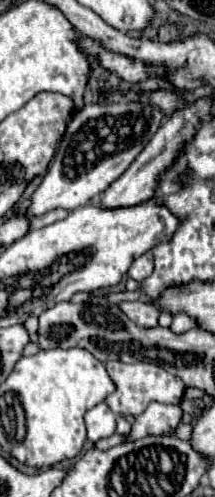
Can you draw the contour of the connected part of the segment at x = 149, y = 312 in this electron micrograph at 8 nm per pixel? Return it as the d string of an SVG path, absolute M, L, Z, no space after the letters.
M141 299L141 301L135 301L135 303L123 301L123 303L119 303L119 307L139 327L155 327L157 325L157 317L161 313L161 309L155 303L147 301L147 299Z

